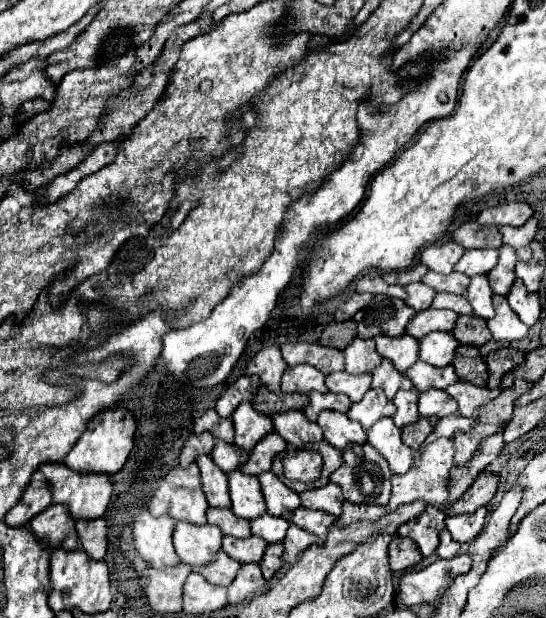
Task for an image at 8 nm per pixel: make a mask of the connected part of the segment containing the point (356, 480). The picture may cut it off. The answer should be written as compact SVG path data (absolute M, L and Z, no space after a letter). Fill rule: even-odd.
M366 444L366 450L356 450L356 448L346 448L344 450L344 466L340 466L340 470L336 470L330 480L334 484L338 484L344 492L344 498L348 502L354 504L378 504L378 506L386 506L388 498L390 498L390 484L392 478L392 470L388 468L388 462L384 462L382 454L376 452L376 448L372 448L370 444Z

